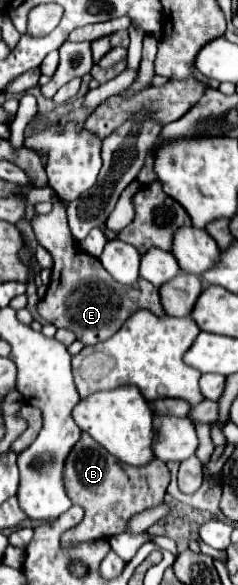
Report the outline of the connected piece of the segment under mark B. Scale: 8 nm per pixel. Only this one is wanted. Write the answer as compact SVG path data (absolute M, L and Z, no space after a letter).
M81 433L77 445L73 445L69 453L69 459L65 459L63 483L69 499L75 505L81 505L85 511L83 521L77 527L65 531L61 537L61 545L69 549L77 543L109 539L125 531L131 515L159 507L169 485L169 469L159 459L155 459L145 469L133 469L129 465L123 465L111 453L101 449L101 445L97 445L97 441L93 441L87 433Z

